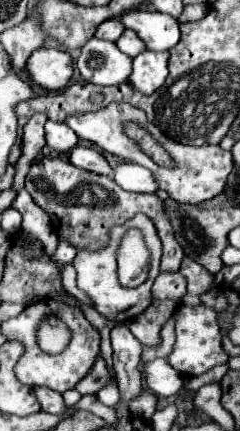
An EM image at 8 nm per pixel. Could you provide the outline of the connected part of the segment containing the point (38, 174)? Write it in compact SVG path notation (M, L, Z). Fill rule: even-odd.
M42 157L34 161L34 165L30 165L30 171L26 175L26 189L36 201L36 205L40 205L50 215L50 223L56 229L58 237L68 239L76 249L96 249L108 239L108 229L112 225L124 223L136 213L150 215L150 219L158 229L158 237L164 245L160 269L162 271L180 269L184 251L174 237L172 225L164 211L164 203L156 195L124 191L112 177L78 169L70 161L60 157Z

